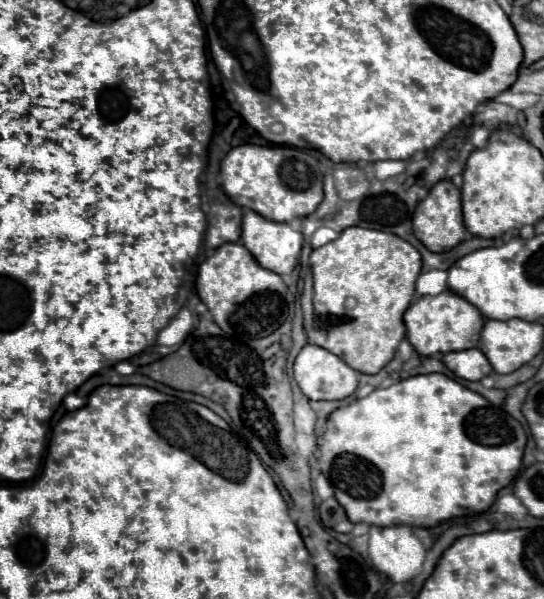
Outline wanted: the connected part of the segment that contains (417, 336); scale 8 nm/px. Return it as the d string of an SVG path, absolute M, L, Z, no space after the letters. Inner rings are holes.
M446 290L438 296L422 296L416 302L412 302L404 314L404 324L408 332L406 338L410 340L414 350L422 358L432 358L432 356L444 356L446 352L476 348L480 340L484 316L468 300Z

